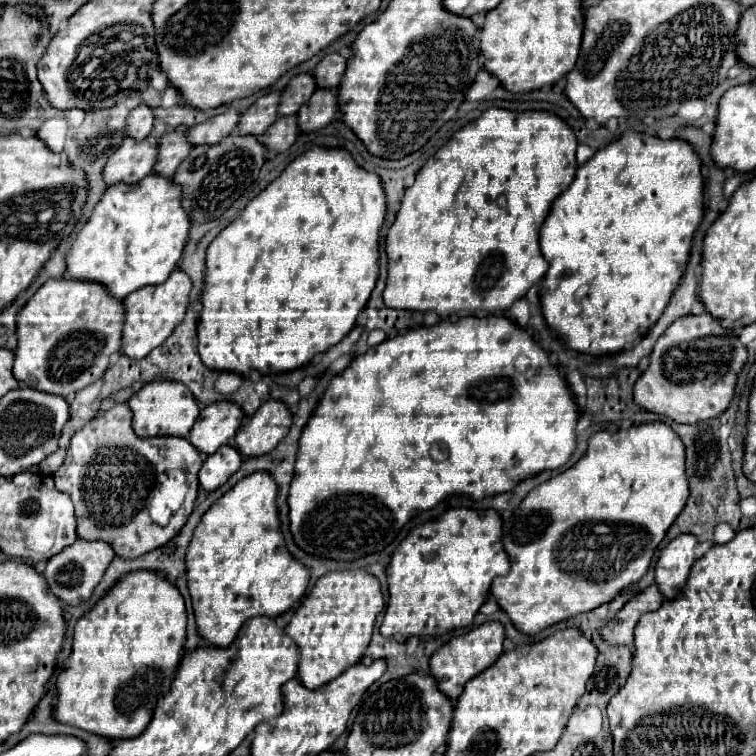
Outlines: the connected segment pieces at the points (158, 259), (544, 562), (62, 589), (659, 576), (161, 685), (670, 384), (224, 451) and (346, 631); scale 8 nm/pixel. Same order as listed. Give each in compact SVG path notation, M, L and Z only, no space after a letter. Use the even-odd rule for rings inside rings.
M149 174L137 186L111 186L97 202L91 218L71 242L65 276L71 280L97 282L117 300L133 290L157 286L175 270L187 242L191 222L179 206L179 186L167 178Z
M651 422L651 424L639 424L639 426L631 426L629 430L621 430L621 432L595 432L589 438L589 446L587 452L581 460L577 460L571 468L567 468L565 472L553 476L551 480L535 486L519 504L519 508L513 512L513 516L505 522L503 526L503 548L509 556L511 562L511 570L507 576L497 576L491 582L491 594L495 596L499 608L511 618L513 626L523 632L523 634L537 634L557 622L563 622L567 618L573 618L581 612L591 612L601 604L607 604L613 600L613 596L617 596L625 586L637 582L649 568L649 562L659 546L659 542L663 540L665 532L669 530L669 526L675 522L675 518L679 516L679 512L685 506L685 500L689 496L689 486L687 486L687 478L685 478L685 454L683 454L683 444L679 442L679 436L663 422Z
M77 540L75 544L67 546L67 550L63 550L63 554L59 554L59 556L55 556L47 562L47 568L45 568L43 576L49 584L49 590L61 602L65 602L69 606L77 606L77 604L89 600L89 596L93 594L97 582L103 578L107 566L111 564L111 558L115 558L115 552L105 542Z
M681 534L663 548L655 564L655 584L663 598L675 598L677 592L685 586L689 568L695 562L695 546L695 536Z
M137 570L123 576L89 612L75 624L73 650L57 676L57 704L53 718L107 740L139 736L151 722L155 702L167 694L179 666L185 644L185 602L179 590L163 576Z
M707 312L677 318L653 346L649 366L635 382L635 402L653 414L663 414L679 424L715 418L733 400L737 374L747 360L747 350L729 330L723 330Z
M221 446L213 456L207 456L203 460L203 466L199 470L199 486L207 492L217 490L223 486L231 474L235 474L241 466L239 454L235 454L235 448Z
M345 570L321 576L285 628L285 634L299 648L299 682L303 682L305 688L315 690L357 664L369 646L375 618L383 608L385 602L379 580L369 572Z

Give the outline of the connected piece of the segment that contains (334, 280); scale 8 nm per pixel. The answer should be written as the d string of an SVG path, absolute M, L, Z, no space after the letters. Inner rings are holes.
M311 148L299 158L295 158L259 196L255 196L247 208L241 212L239 218L235 218L227 228L223 228L217 238L209 244L207 256L205 256L205 286L201 290L201 304L203 310L199 314L199 326L197 326L197 350L201 356L201 362L217 372L235 372L247 378L253 370L259 374L277 374L277 372L289 372L297 370L305 364L309 364L317 354L327 352L331 346L341 342L347 332L355 326L355 320L363 306L367 304L371 290L377 282L379 272L379 230L385 220L385 192L381 186L381 180L377 174L371 174L363 168L359 168L351 154L347 150L337 148Z

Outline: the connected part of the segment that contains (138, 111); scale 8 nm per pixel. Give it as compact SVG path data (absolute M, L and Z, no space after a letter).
M137 106L129 112L127 124L125 124L125 136L135 140L145 140L153 128L153 110L149 106Z

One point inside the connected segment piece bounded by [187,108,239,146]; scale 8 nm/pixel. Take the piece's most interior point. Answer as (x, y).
(215, 129)

